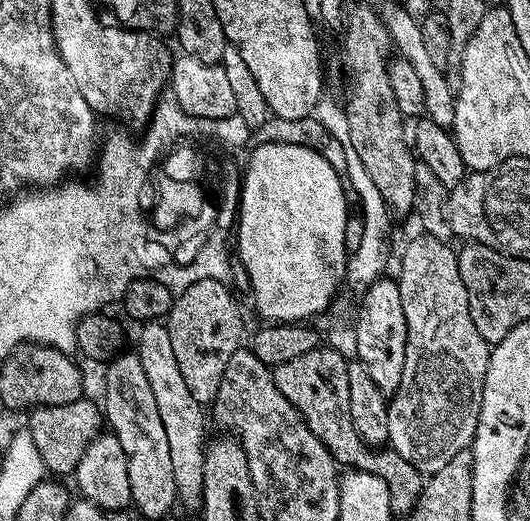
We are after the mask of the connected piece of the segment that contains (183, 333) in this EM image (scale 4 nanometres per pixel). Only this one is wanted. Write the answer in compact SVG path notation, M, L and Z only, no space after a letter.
M203 278L173 300L172 310L166 318L174 359L178 359L178 371L182 371L182 379L186 379L190 395L198 399L201 407L211 406L215 401L218 383L222 383L222 371L226 371L230 355L241 348L240 336L246 333L242 312L227 288L229 286L225 282Z

